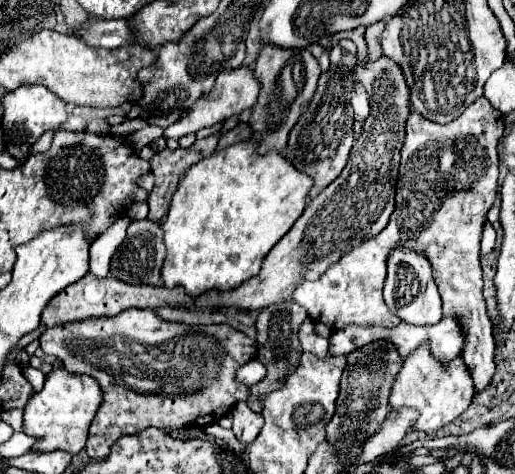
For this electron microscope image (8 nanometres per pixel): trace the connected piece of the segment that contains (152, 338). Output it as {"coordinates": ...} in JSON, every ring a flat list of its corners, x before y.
{"coordinates":[[125,310,113,320,79,320,73,324,53,326,41,334,41,348,49,356,57,356,69,372,93,376,105,396,97,418,89,426,87,454,91,458,105,458,111,444,127,434,137,434,149,426,185,428,185,426,211,426,229,414,237,402,249,402,251,392,247,384,237,382,237,370,257,358,257,342,247,334,231,328,229,324,213,326,187,326,167,322,153,310]]}

